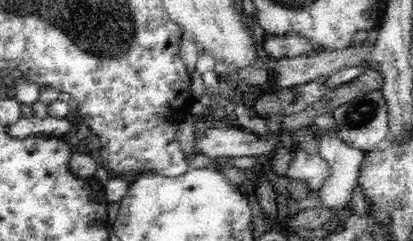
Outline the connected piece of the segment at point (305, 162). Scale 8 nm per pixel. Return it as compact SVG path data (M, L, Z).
M295 143L292 146L288 176L306 182L311 191L320 190L330 176L330 165L320 154L309 154Z

